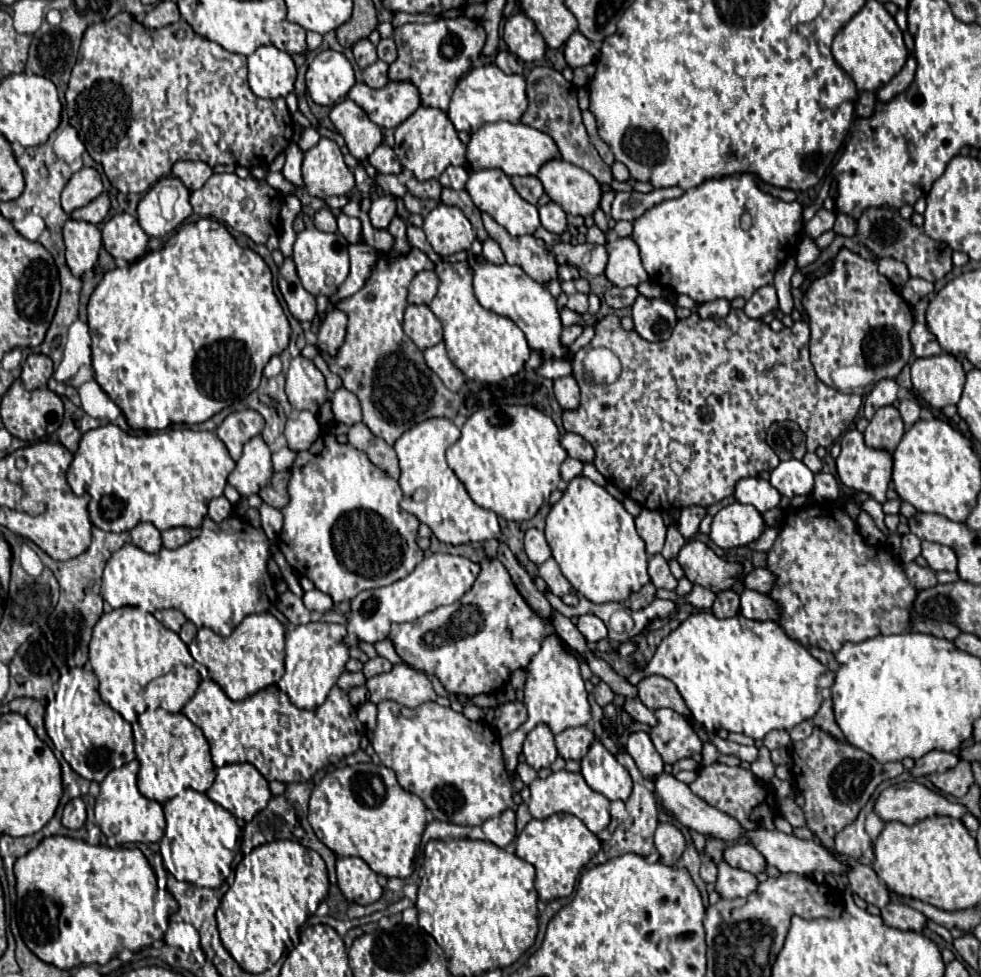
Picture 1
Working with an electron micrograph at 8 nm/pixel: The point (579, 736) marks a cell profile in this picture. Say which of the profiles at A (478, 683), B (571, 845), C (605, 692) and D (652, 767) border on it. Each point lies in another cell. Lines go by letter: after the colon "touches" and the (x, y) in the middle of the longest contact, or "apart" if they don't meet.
A: apart
B: apart
C: apart
D: apart

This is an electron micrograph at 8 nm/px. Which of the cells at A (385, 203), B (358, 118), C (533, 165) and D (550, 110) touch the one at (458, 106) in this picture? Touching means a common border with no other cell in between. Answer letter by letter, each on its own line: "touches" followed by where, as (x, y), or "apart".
A: apart
B: apart
C: touches (494, 122)
D: touches (527, 98)

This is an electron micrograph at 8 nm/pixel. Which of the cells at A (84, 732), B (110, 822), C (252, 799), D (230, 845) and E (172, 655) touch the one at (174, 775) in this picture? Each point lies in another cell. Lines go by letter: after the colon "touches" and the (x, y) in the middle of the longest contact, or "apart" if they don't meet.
A: touches (134, 742)
B: touches (138, 788)
C: touches (213, 781)
D: touches (184, 790)
E: touches (156, 708)

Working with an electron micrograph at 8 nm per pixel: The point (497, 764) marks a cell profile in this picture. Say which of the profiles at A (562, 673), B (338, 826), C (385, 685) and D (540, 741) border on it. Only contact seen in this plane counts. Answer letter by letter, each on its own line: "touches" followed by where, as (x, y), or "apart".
A: touches (503, 756)
B: touches (402, 787)
C: touches (406, 705)
D: apart

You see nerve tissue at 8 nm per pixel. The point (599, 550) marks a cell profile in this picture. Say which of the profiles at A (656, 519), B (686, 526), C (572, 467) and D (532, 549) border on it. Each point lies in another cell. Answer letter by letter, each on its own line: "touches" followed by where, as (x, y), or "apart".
A: touches (641, 537)
B: apart
C: touches (572, 479)
D: touches (547, 543)

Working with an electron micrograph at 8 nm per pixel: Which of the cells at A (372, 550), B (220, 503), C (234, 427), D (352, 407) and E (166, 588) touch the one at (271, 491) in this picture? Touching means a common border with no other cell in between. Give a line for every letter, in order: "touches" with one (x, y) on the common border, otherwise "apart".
A: touches (288, 492)
B: apart
C: apart
D: apart
E: apart

